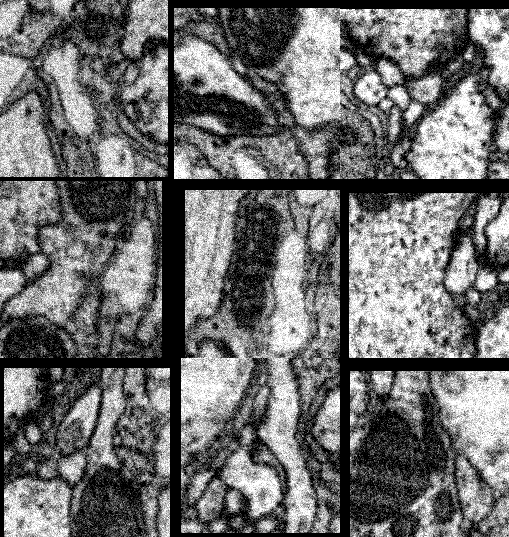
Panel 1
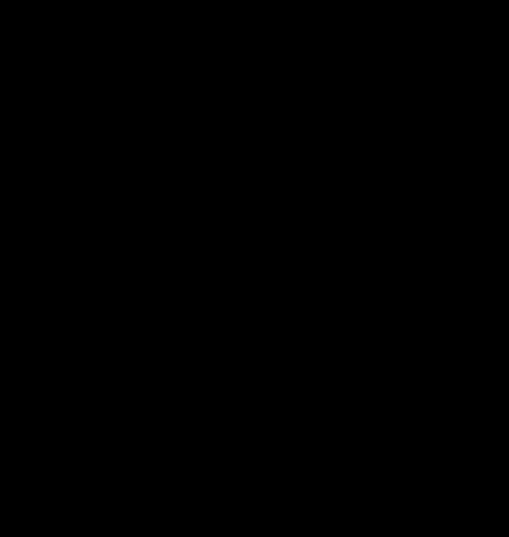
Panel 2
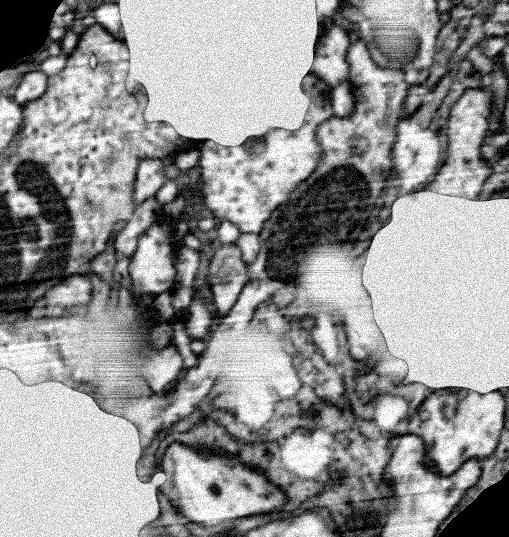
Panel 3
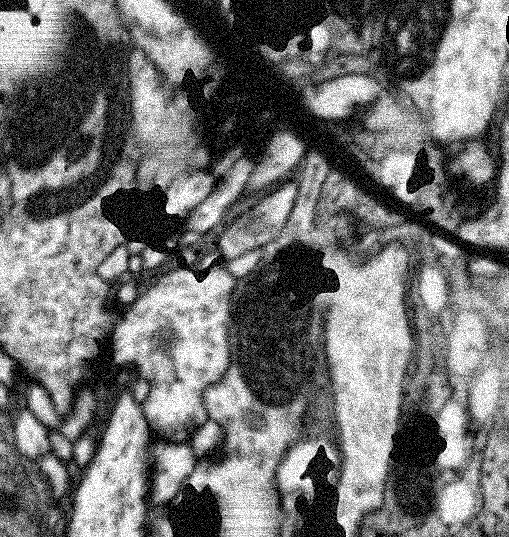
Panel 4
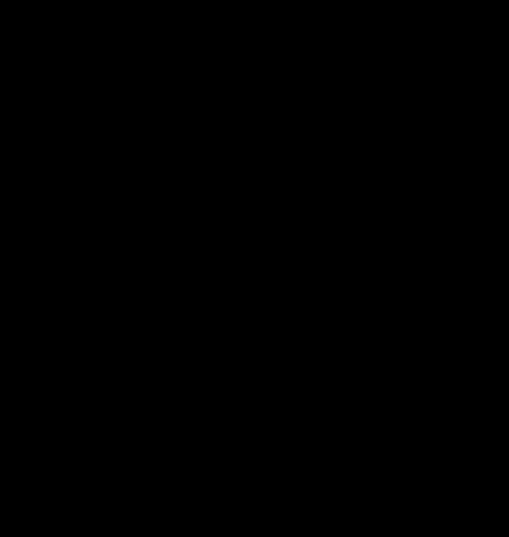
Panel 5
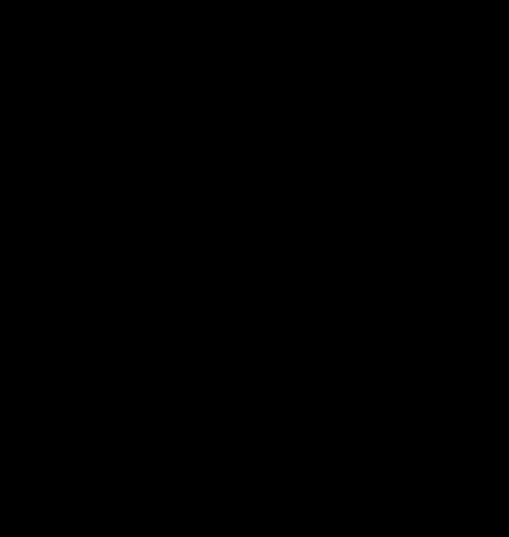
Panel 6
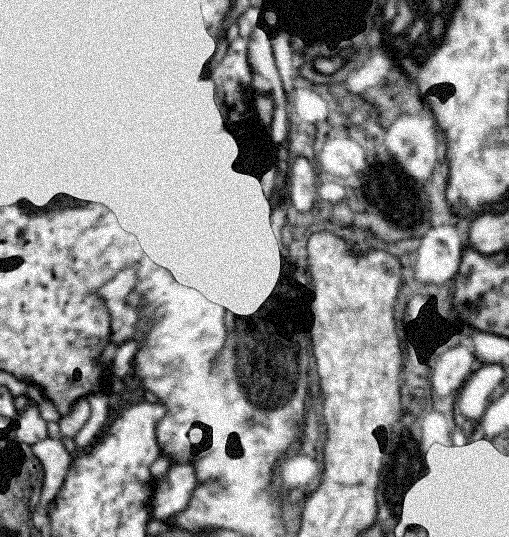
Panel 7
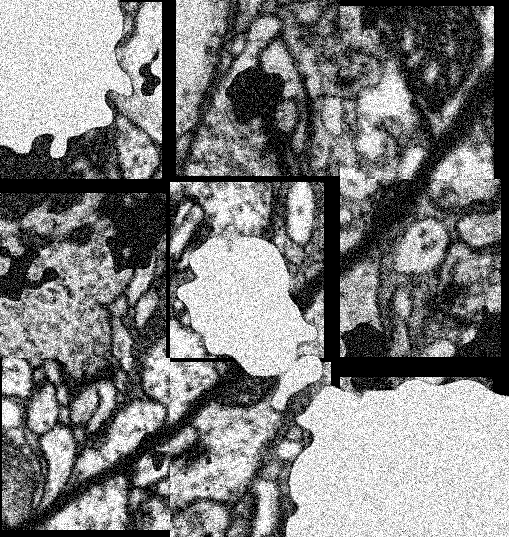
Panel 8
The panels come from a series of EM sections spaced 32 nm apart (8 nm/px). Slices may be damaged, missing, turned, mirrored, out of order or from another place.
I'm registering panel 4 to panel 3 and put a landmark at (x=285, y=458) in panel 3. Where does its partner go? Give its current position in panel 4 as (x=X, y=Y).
(x=389, y=161)

